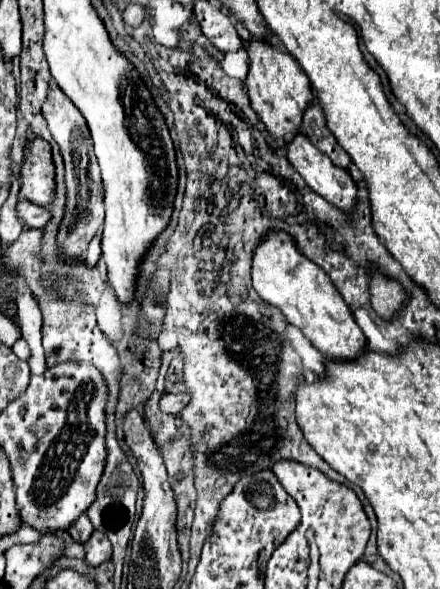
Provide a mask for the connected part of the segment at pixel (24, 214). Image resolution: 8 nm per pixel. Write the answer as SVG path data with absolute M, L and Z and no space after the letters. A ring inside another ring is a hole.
M28 200L16 204L16 214L28 228L42 228L50 218L50 214L42 206L36 206Z

